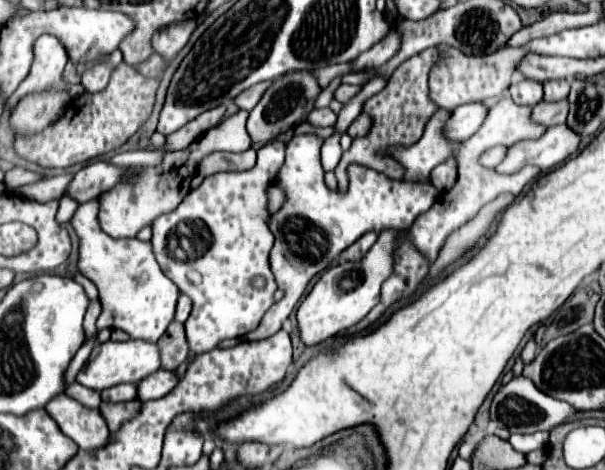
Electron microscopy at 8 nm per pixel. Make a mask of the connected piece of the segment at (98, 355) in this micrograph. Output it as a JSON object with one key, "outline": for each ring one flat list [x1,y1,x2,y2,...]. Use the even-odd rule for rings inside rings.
{"outline":[[108,340,104,344,98,344,92,348,92,354,90,354,88,362,84,364,84,368,78,372,76,382,86,388,102,392,104,388,124,384,124,382,138,384,142,378,156,372,158,368,160,368,160,354,154,344,142,342,142,340,126,340,126,342]]}

